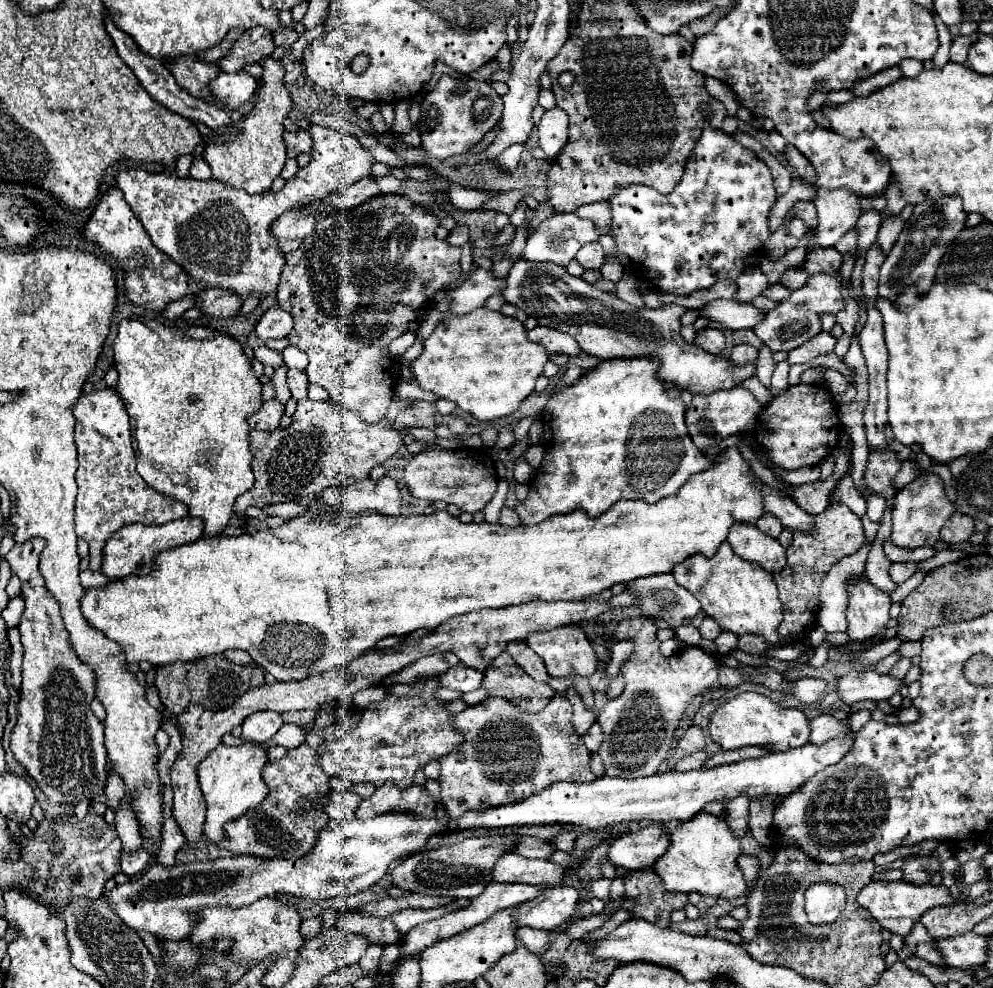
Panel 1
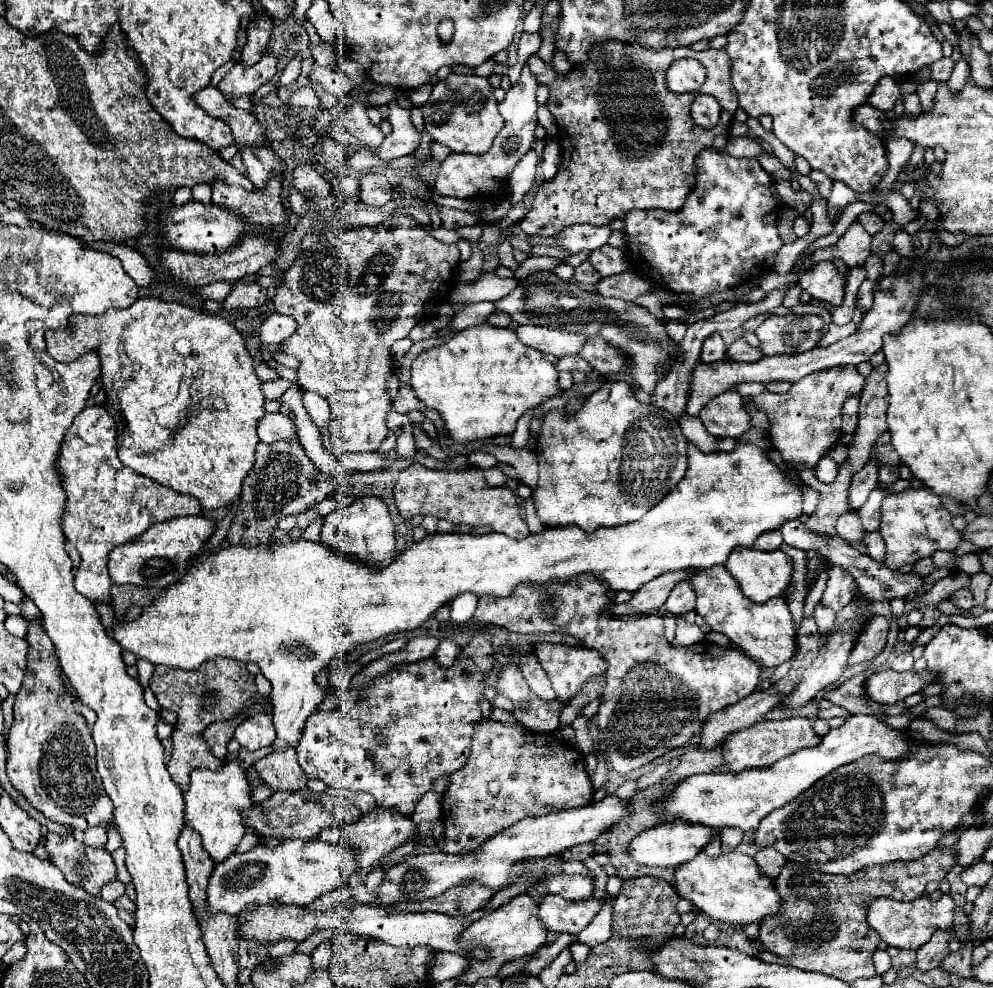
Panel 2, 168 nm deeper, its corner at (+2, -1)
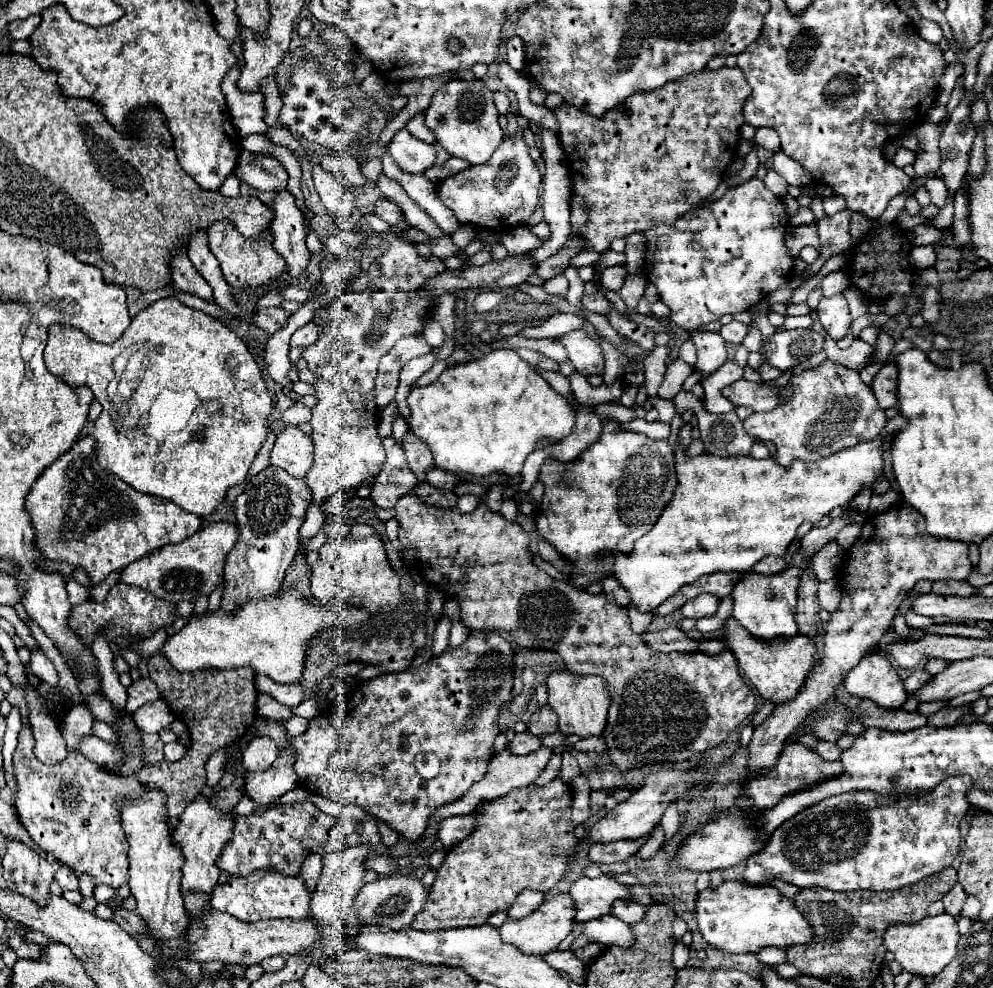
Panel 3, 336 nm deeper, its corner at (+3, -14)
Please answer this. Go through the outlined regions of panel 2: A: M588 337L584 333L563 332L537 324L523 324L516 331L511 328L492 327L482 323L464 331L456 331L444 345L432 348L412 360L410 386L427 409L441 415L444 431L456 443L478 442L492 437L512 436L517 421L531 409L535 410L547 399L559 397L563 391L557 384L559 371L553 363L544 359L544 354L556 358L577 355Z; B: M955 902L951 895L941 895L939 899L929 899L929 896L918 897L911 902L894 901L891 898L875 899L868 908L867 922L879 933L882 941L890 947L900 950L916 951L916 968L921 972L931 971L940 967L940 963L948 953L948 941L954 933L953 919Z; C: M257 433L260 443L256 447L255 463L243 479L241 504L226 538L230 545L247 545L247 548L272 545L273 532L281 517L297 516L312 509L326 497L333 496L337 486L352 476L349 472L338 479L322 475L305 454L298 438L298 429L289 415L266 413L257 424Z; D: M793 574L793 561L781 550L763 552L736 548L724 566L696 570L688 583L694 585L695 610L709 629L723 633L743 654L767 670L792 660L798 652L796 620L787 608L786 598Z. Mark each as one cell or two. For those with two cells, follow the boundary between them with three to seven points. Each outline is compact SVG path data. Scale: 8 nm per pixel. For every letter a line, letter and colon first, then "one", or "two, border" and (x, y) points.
A: two, border (516, 331), (515, 334), (525, 344), (544, 353)
B: two, border (951, 930), (936, 931), (926, 943), (915, 950)
C: two, border (297, 438), (290, 440), (282, 439), (272, 443), (260, 442)
D: two, border (724, 566), (733, 577), (740, 592), (754, 603), (764, 603), (776, 596), (783, 598)

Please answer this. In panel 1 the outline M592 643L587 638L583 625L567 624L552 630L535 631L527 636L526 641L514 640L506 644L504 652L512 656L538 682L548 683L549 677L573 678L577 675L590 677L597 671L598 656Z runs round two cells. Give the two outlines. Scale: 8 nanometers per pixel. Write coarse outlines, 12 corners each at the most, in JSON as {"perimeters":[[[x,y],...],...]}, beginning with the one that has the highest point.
{"perimeters":[[[583,625],[535,631],[527,645],[550,677],[590,677],[598,656]],[[514,640],[504,652],[538,682],[548,683],[543,659]]]}

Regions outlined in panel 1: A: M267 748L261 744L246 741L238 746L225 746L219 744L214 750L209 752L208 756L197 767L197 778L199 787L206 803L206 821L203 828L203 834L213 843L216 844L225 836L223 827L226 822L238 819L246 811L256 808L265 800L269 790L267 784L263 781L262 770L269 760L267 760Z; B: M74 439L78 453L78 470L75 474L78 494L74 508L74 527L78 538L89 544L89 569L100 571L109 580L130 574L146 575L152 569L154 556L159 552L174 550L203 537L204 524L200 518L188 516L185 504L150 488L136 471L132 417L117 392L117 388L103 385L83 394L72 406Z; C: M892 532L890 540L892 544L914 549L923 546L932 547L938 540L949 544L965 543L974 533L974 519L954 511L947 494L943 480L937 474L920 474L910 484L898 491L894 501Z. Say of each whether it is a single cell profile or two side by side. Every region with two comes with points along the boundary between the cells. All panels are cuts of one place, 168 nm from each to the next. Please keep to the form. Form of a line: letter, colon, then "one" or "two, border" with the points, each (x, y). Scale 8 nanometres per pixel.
A: one
B: two, border (187, 516), (156, 525), (141, 522), (122, 525), (104, 542), (101, 551), (100, 570)
C: two, border (954, 511), (940, 527), (940, 538)

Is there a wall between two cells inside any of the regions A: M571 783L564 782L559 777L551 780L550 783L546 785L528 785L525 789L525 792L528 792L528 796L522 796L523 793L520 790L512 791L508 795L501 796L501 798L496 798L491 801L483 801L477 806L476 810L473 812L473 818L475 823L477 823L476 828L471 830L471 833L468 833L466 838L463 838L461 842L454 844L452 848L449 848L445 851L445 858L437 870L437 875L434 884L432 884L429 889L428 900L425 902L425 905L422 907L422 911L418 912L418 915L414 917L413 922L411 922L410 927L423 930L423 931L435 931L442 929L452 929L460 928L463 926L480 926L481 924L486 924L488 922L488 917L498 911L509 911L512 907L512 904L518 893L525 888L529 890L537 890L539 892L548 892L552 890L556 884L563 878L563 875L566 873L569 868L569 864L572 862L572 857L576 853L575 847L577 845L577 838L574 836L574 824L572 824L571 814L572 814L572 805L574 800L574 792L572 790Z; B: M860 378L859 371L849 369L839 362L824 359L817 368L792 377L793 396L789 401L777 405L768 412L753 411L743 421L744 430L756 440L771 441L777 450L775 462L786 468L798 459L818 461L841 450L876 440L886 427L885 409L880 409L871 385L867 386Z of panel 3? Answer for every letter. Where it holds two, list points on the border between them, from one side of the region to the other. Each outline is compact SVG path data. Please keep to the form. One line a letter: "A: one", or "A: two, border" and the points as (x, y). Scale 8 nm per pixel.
A: one
B: one

